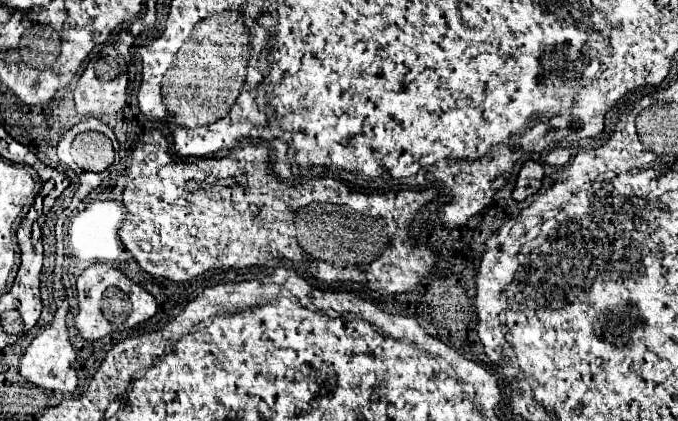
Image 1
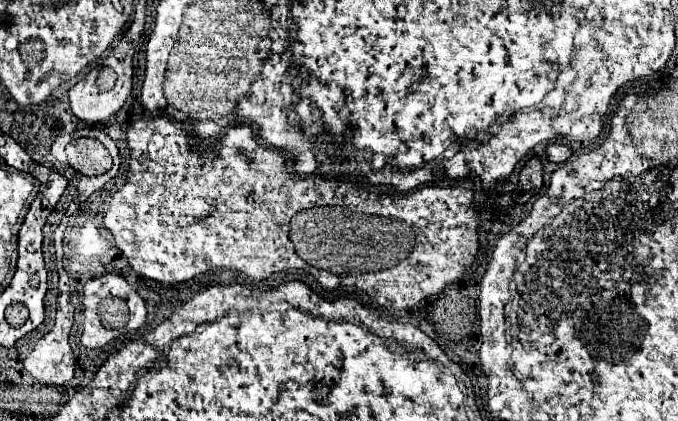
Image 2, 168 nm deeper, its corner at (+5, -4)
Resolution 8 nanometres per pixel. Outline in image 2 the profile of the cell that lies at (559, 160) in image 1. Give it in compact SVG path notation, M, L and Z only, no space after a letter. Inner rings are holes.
M548 145L546 155L554 163L564 163L564 161L568 161L572 157L572 149L568 145Z

